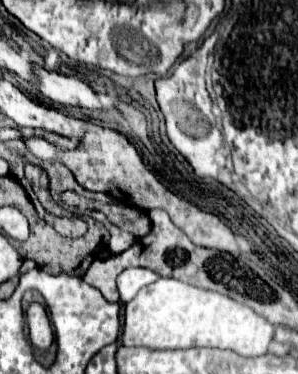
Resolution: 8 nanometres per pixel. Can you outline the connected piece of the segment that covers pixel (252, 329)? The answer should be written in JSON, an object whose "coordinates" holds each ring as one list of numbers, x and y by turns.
{"coordinates":[[159,278,139,290,139,294,125,304,125,346,147,346,153,350,187,350,207,346,229,348,241,356,261,356,267,352,273,336,275,326,247,304,173,278]]}

